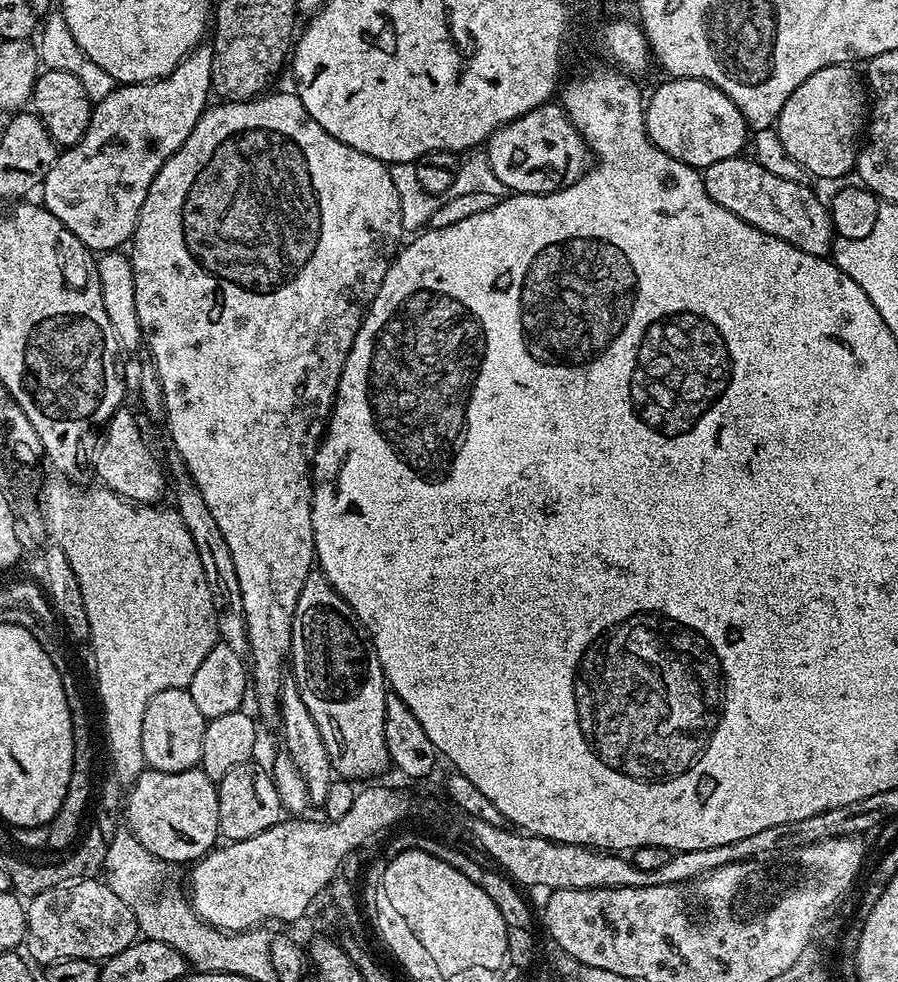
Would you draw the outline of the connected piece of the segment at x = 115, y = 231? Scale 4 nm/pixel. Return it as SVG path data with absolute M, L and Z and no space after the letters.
M201 42L162 79L117 86L109 96L95 101L89 126L81 140L72 147L65 147L57 155L54 166L50 166L42 185L43 207L93 253L114 252L131 241L136 233L142 202L146 202L146 194L150 190L150 182L154 182L158 170L162 170L164 163L180 149L182 142L190 138L190 130L194 130L198 118L209 107L208 95L212 96L214 92L211 66L211 43Z

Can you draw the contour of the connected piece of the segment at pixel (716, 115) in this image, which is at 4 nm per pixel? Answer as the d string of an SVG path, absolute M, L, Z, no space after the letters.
M668 78L665 81L653 90L652 97L647 97L644 110L644 128L658 150L697 170L709 168L714 166L714 162L722 162L722 158L734 158L745 151L744 143L750 140L749 126L738 106L734 106L722 90L694 78Z

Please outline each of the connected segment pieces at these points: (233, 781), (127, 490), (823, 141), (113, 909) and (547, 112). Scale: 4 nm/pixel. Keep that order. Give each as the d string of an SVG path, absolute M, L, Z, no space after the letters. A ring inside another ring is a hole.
M249 762L242 766L234 766L234 770L218 781L218 826L221 837L225 841L254 838L254 834L262 834L262 830L270 830L270 826L279 824L282 809L278 792L272 781L272 773L257 762Z
M122 406L108 420L106 431L94 453L94 476L103 487L134 504L156 504L166 488L166 472L156 461L140 424L128 406ZM108 432L108 433L107 433ZM105 435L105 436L104 436Z
M835 64L810 74L810 78L806 78L790 98L786 98L786 106L782 106L774 125L782 138L782 146L786 146L786 154L790 154L790 158L794 158L794 162L803 166L817 181L840 180L856 167L856 154L862 147L866 117L870 112L870 96L861 73L859 76L854 69L852 64Z
M99 879L78 880L51 888L31 897L26 907L27 955L40 966L66 958L103 962L109 956L126 950L126 946L135 944L138 939L134 910L130 910L130 906L126 906L126 902L122 902L122 898L118 898L118 894L114 894L114 890L110 890L110 886Z
M556 102L535 107L492 132L485 141L484 151L502 186L506 186L509 193L522 196L557 192L574 183L584 175L590 158L590 150L579 129Z

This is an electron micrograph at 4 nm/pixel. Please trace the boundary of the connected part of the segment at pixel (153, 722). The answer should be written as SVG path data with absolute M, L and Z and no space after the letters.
M171 688L162 690L162 694L154 694L146 706L146 714L142 714L142 754L145 765L159 772L181 772L197 767L202 758L202 738L207 725L208 721L202 710L198 710L194 698L190 698L187 688Z

